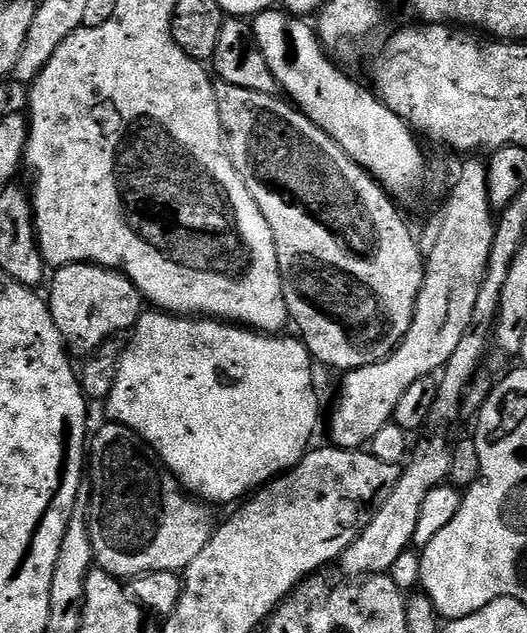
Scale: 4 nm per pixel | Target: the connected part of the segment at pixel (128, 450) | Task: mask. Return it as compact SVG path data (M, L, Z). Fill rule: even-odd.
M107 421L105 425L95 434L93 431L88 442L88 486L94 489L90 494L88 521L95 563L119 580L133 580L152 572L185 571L215 532L215 523L210 523L206 511L209 509L187 493L140 435L119 422Z

